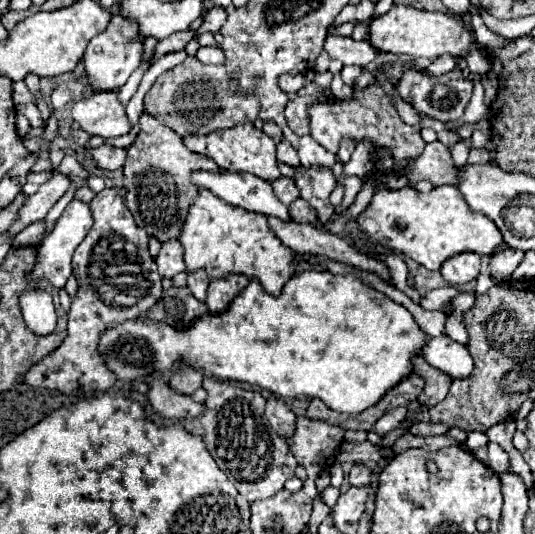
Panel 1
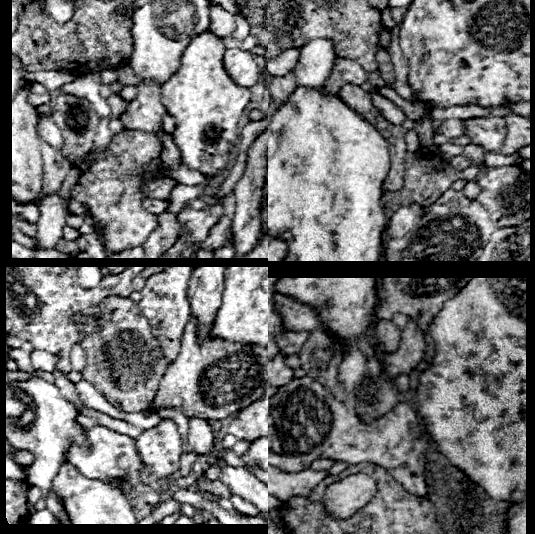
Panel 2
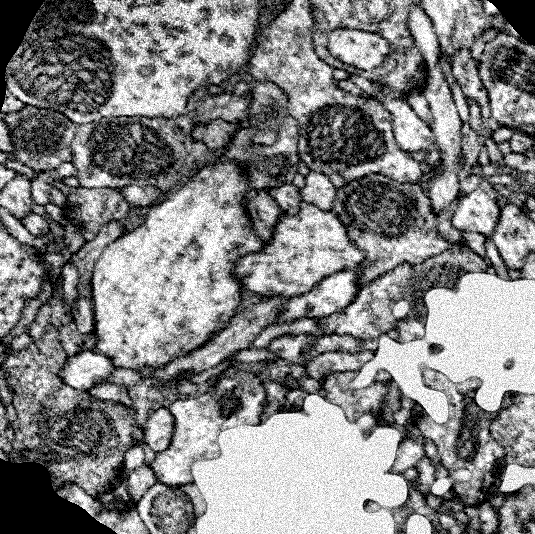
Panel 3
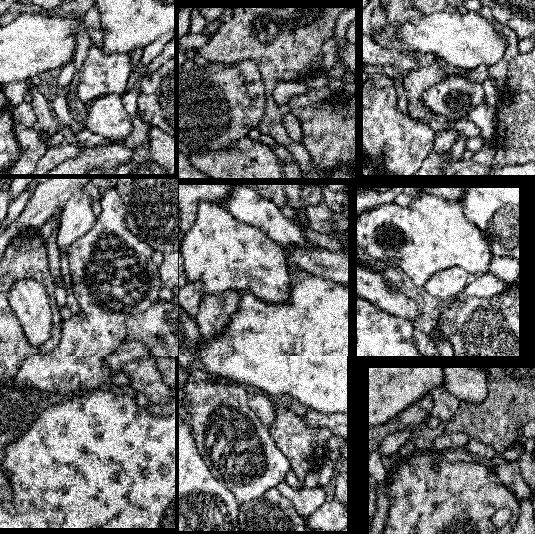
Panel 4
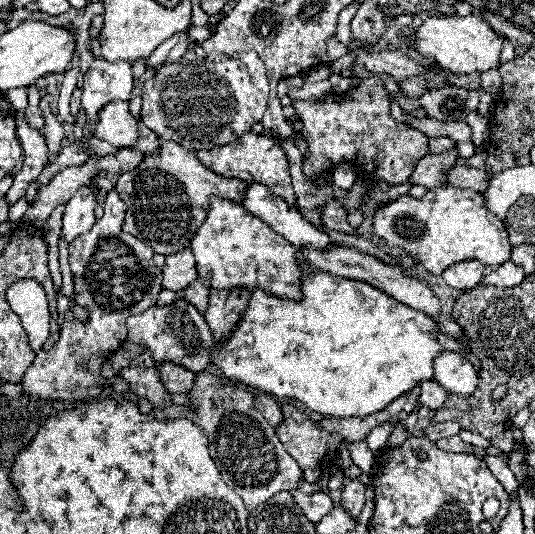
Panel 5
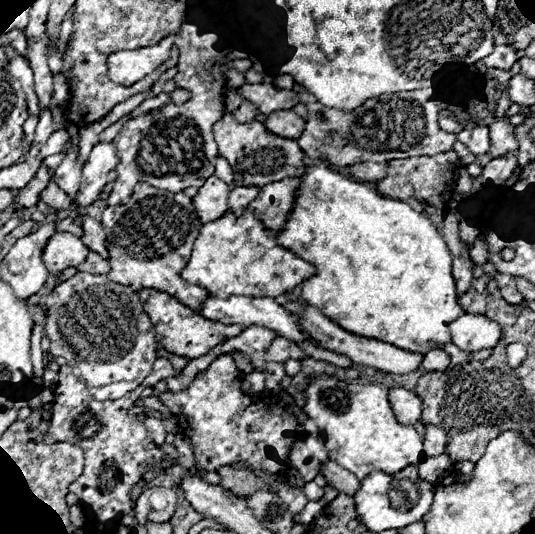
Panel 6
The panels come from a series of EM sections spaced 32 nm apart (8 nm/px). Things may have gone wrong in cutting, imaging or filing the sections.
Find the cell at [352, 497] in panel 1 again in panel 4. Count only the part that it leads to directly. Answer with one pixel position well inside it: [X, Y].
[331, 517]

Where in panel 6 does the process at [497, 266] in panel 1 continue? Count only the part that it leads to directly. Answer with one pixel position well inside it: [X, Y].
[433, 469]

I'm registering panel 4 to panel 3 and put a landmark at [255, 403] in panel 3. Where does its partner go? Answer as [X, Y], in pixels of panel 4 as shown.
[372, 215]

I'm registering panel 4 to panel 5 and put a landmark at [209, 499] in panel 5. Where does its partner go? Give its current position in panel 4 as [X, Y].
[199, 496]

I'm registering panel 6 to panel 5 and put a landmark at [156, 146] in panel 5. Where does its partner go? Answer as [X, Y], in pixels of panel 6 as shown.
[102, 266]

